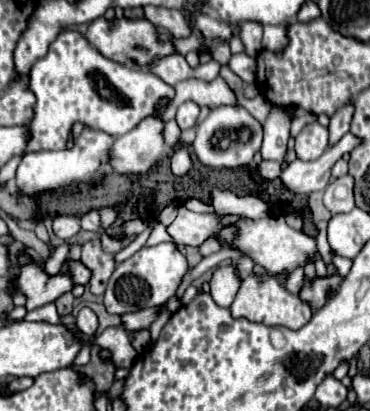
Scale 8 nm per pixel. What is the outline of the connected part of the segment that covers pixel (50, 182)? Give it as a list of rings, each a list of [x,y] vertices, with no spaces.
[[[84,127],[82,135],[74,143],[72,149],[64,151],[44,151],[44,153],[28,153],[22,157],[22,163],[18,165],[16,171],[16,185],[18,185],[18,195],[22,199],[36,197],[42,191],[52,191],[52,189],[62,189],[62,187],[72,187],[76,183],[86,183],[88,179],[96,181],[108,173],[114,173],[112,163],[110,163],[110,149],[112,149],[114,137],[108,133],[100,133],[94,129]]]

